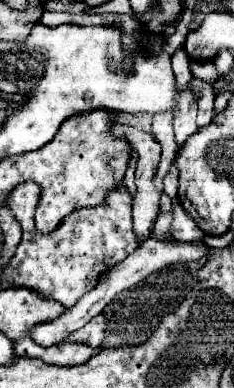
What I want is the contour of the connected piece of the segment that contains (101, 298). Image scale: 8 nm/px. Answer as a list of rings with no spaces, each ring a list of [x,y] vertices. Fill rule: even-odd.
[[[147,239],[147,241],[143,241],[143,243],[135,249],[135,253],[131,253],[127,259],[123,259],[121,263],[117,263],[117,265],[107,273],[107,277],[103,277],[103,281],[99,281],[95,289],[91,289],[87,295],[83,295],[83,297],[79,299],[79,303],[75,303],[65,315],[61,315],[59,319],[55,319],[55,321],[51,321],[51,323],[39,325],[39,327],[31,333],[31,337],[33,337],[35,343],[39,343],[39,345],[47,345],[47,347],[57,345],[57,343],[61,343],[61,341],[67,337],[67,333],[83,327],[83,323],[87,323],[91,317],[99,315],[99,313],[103,311],[103,307],[105,307],[119,291],[137,285],[139,281],[143,281],[143,279],[145,279],[147,275],[151,275],[153,271],[159,271],[159,269],[169,267],[169,265],[175,265],[175,263],[197,261],[197,259],[207,257],[207,255],[209,255],[209,247],[199,245],[199,243],[181,243],[181,241],[169,243],[169,241]]]

